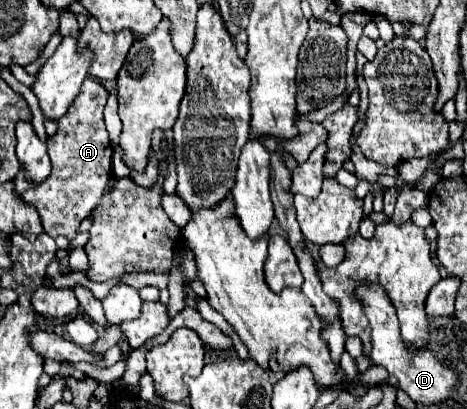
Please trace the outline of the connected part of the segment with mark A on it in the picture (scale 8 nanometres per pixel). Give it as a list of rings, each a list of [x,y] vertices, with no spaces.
[[[86,78],[76,102],[68,114],[58,120],[58,132],[48,138],[48,156],[52,160],[52,174],[36,188],[22,192],[22,200],[36,208],[44,232],[52,238],[66,236],[70,246],[78,234],[80,222],[100,204],[106,182],[112,176],[112,146],[104,128],[104,106],[108,92],[94,78]]]

